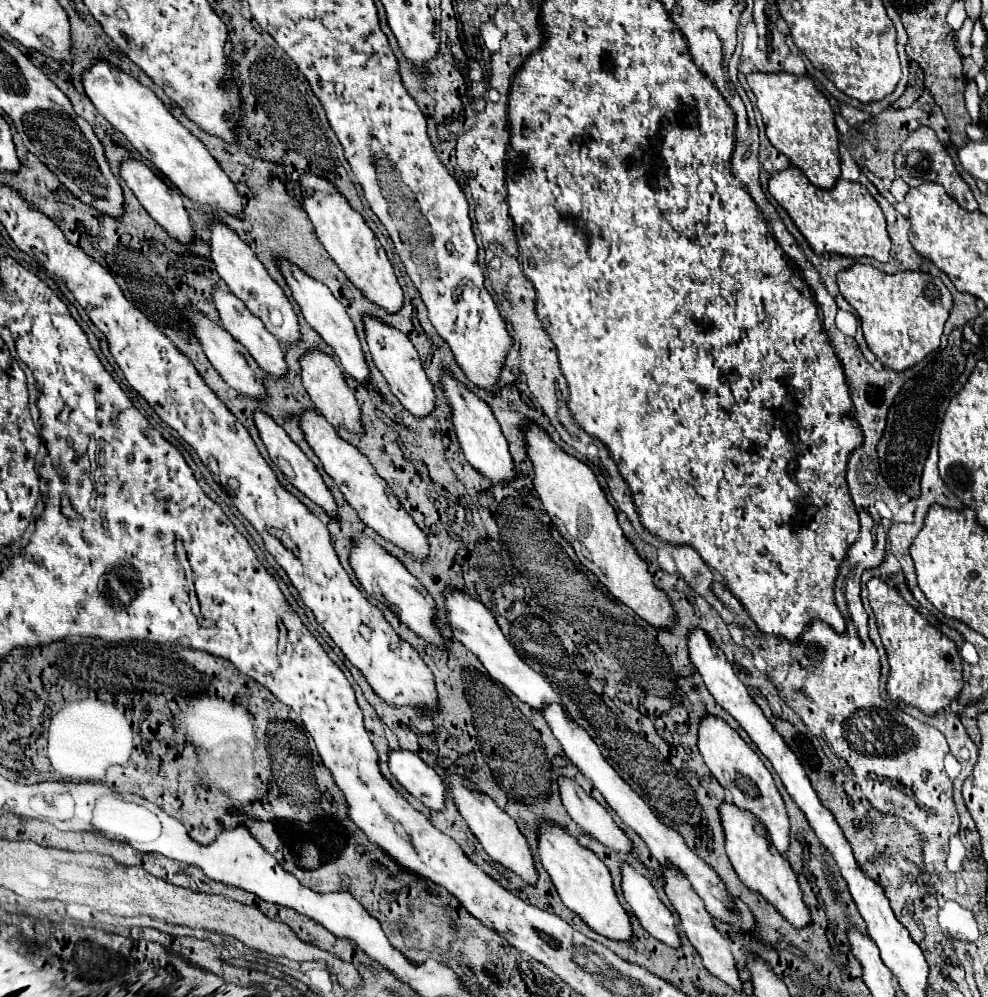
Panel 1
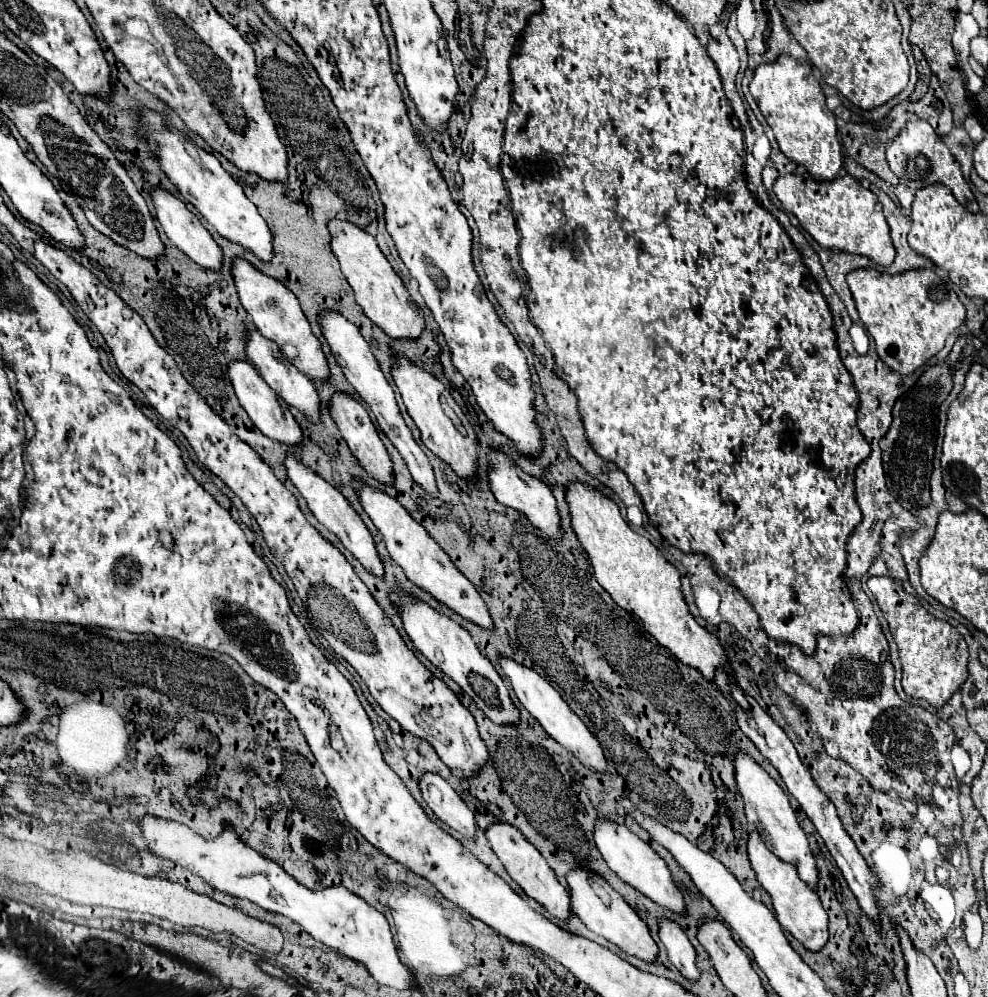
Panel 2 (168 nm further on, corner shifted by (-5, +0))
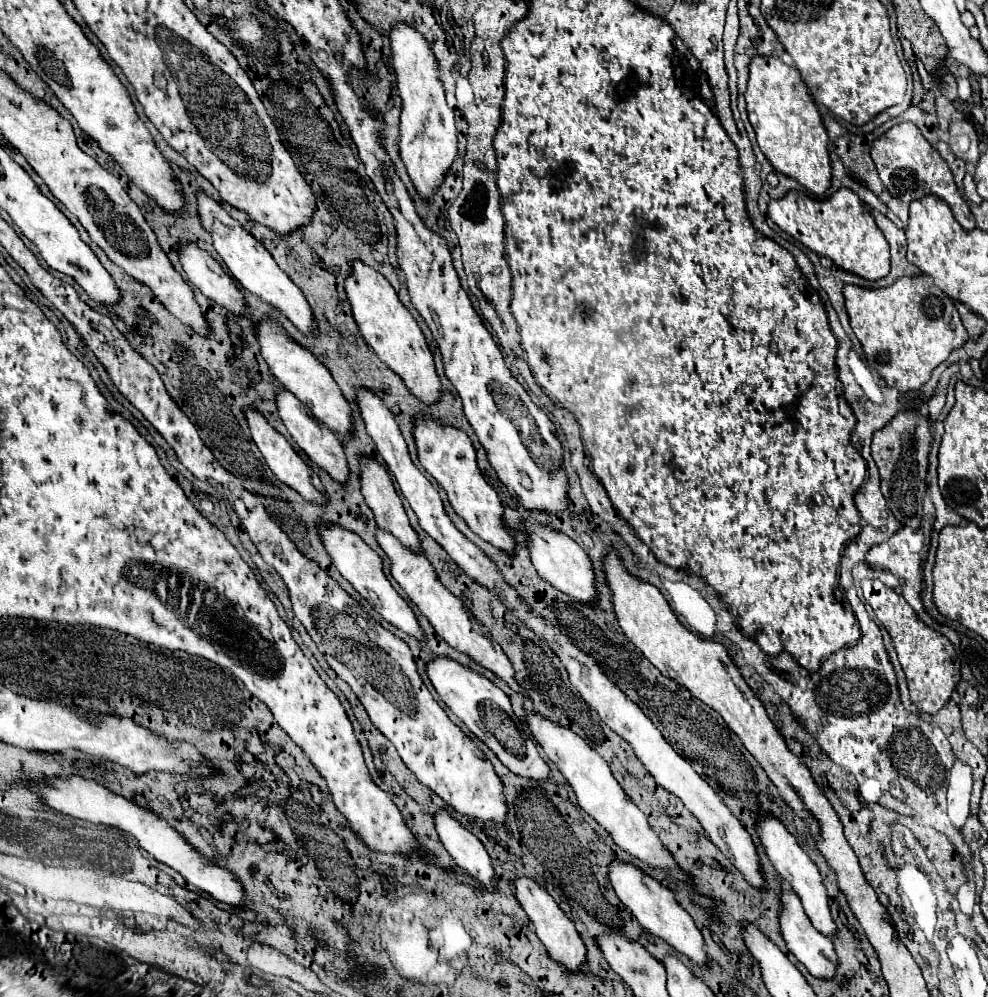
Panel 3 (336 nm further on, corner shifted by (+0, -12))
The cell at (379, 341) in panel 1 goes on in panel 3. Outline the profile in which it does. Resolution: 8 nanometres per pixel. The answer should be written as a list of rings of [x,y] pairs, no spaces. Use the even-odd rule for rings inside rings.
[[[416,419],[414,421],[414,439],[418,447],[418,459],[428,475],[436,479],[436,483],[446,491],[450,505],[454,511],[466,521],[466,525],[482,537],[492,547],[508,553],[510,557],[516,555],[516,539],[514,531],[506,529],[504,525],[504,507],[498,493],[486,483],[482,477],[478,465],[476,465],[476,453],[468,439],[468,435],[454,427],[444,427],[434,423],[432,419]]]

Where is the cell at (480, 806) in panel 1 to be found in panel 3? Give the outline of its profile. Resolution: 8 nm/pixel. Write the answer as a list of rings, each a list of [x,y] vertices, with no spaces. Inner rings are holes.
[[[518,877],[514,881],[514,891],[516,891],[516,897],[518,897],[522,909],[526,911],[530,923],[534,925],[536,935],[544,943],[550,959],[558,961],[560,965],[564,965],[572,973],[580,973],[586,967],[586,947],[584,947],[584,941],[580,939],[576,927],[572,925],[572,921],[564,915],[564,911],[560,907],[556,907],[556,901],[548,895],[548,891],[544,887],[540,887],[530,877]]]

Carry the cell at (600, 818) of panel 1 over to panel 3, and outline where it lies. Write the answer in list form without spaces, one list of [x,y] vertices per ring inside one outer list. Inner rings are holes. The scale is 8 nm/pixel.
[[[614,861],[610,865],[610,881],[612,881],[612,887],[614,887],[616,895],[620,897],[620,901],[634,913],[634,917],[640,921],[640,925],[648,933],[652,933],[652,935],[660,937],[662,941],[670,943],[670,947],[674,947],[678,953],[686,955],[698,967],[706,967],[708,955],[706,955],[706,949],[704,949],[702,933],[694,925],[692,917],[676,903],[674,893],[670,889],[664,889],[658,881],[654,881],[652,877],[648,877],[640,869],[636,869],[628,863],[622,863],[622,861],[620,863]]]

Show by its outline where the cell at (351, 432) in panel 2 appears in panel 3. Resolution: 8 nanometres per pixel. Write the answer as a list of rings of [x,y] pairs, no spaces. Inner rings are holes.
[[[370,457],[362,459],[362,467],[362,495],[374,513],[376,525],[396,535],[396,539],[400,539],[400,543],[404,543],[404,547],[408,547],[412,553],[422,555],[424,551],[420,547],[420,539],[408,521],[388,471]]]

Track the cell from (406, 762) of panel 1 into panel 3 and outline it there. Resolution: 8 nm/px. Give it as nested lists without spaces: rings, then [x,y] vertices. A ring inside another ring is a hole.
[[[440,809],[436,813],[436,829],[442,845],[452,855],[456,865],[464,869],[470,877],[480,881],[486,891],[496,891],[498,885],[492,859],[480,839],[464,829],[460,823],[456,823],[456,819],[452,819],[446,809]]]

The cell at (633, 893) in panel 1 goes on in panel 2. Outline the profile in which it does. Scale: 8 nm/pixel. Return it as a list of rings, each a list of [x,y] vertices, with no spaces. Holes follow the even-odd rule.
[[[661,917],[657,919],[659,925],[659,939],[667,949],[669,961],[691,981],[695,981],[699,977],[699,971],[695,967],[695,947],[689,943],[685,931],[681,929],[681,925],[677,925],[673,919]]]

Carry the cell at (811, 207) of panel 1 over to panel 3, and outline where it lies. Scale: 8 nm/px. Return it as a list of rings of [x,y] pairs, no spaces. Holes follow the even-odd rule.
[[[842,187],[832,197],[814,199],[802,193],[788,193],[786,197],[772,201],[768,207],[772,221],[790,237],[806,245],[820,257],[830,257],[840,269],[876,281],[890,271],[890,245],[882,231],[874,223],[874,217],[864,207],[860,197]]]

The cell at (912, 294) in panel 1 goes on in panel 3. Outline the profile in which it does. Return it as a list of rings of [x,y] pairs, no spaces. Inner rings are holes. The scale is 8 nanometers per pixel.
[[[924,273],[918,277],[902,277],[882,289],[846,285],[844,299],[850,327],[862,343],[868,365],[878,371],[888,387],[900,393],[918,391],[930,379],[932,369],[968,339],[954,301]]]

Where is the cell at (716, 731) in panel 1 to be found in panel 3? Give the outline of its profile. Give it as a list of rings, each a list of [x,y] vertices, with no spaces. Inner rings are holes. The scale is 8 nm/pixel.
[[[762,817],[758,821],[760,825],[756,825],[756,831],[762,839],[762,845],[766,847],[766,855],[772,861],[772,865],[776,867],[776,871],[780,873],[780,877],[790,883],[790,887],[794,889],[794,893],[800,897],[806,915],[810,917],[812,925],[826,937],[836,937],[838,929],[832,921],[830,915],[830,907],[828,907],[828,897],[826,897],[826,887],[822,885],[822,875],[818,871],[818,867],[812,863],[812,859],[802,851],[802,847],[796,843],[796,839],[782,827],[780,821],[776,821],[774,817]]]

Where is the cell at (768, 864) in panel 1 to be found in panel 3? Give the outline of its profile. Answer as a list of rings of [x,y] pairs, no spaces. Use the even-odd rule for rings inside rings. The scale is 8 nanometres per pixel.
[[[784,885],[782,891],[782,911],[780,911],[780,927],[782,927],[782,937],[788,945],[788,951],[808,969],[808,973],[816,979],[834,979],[836,977],[836,965],[838,965],[838,957],[834,951],[834,945],[830,939],[826,939],[824,935],[820,935],[820,931],[816,931],[812,927],[812,923],[808,923],[808,917],[804,915],[802,903],[798,899],[798,895]]]

